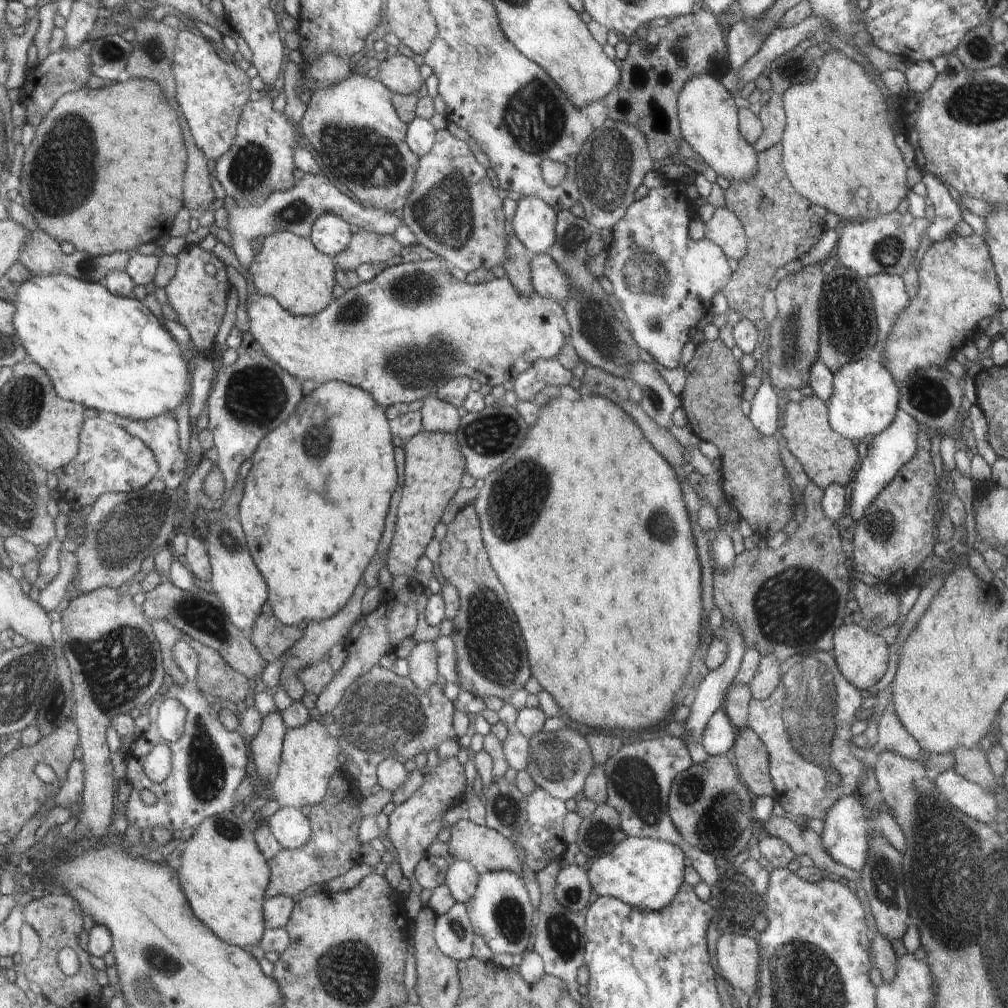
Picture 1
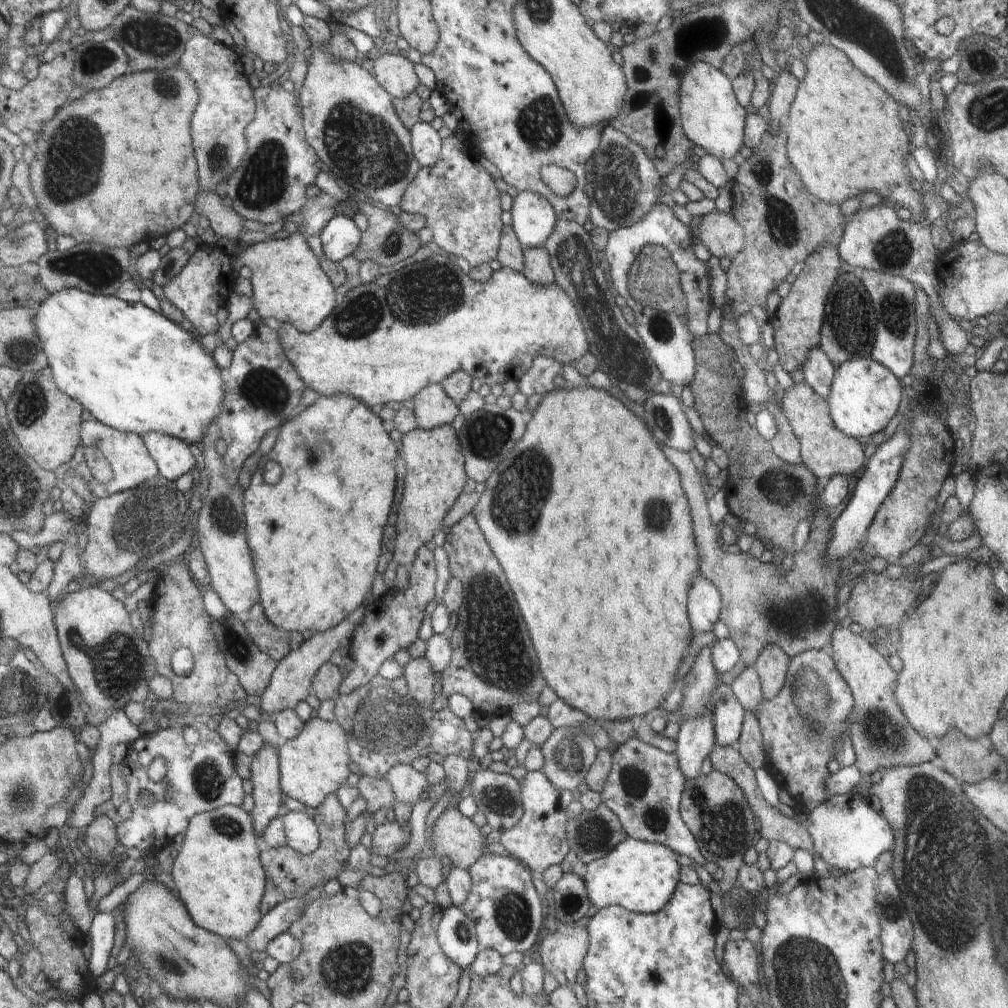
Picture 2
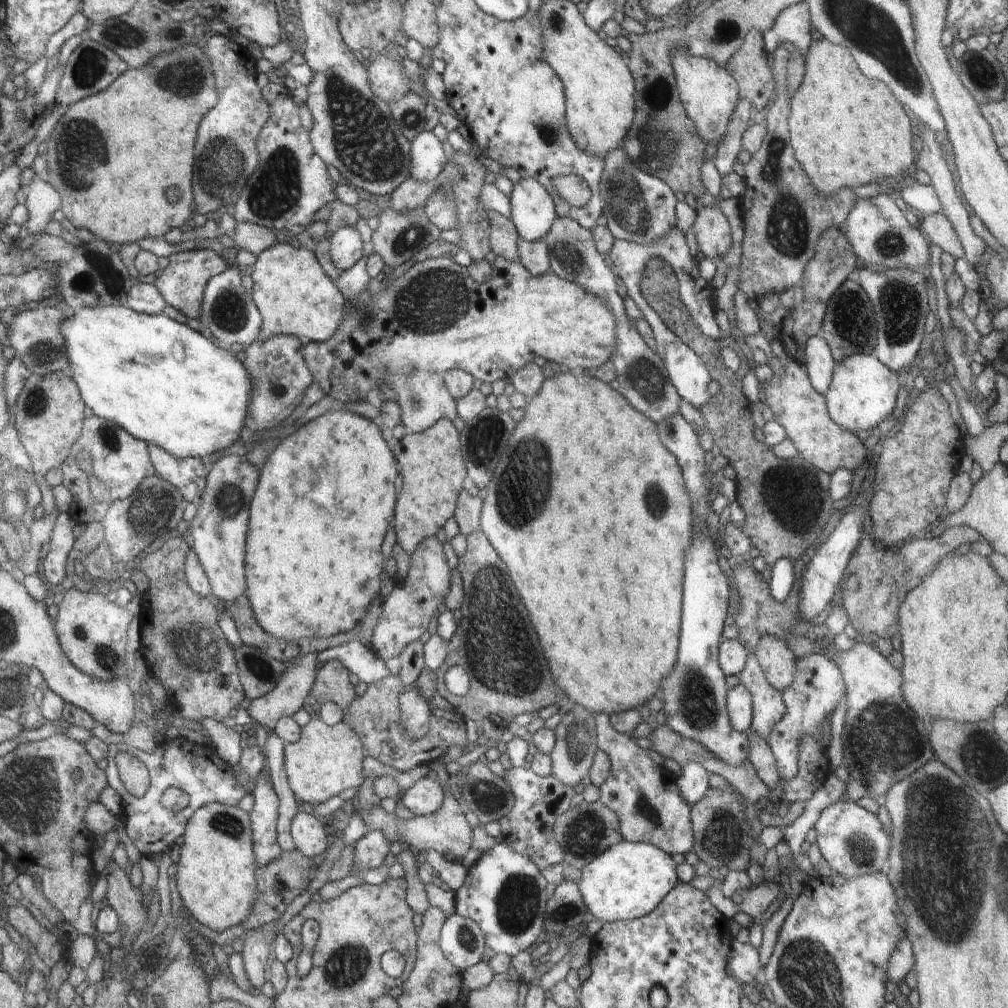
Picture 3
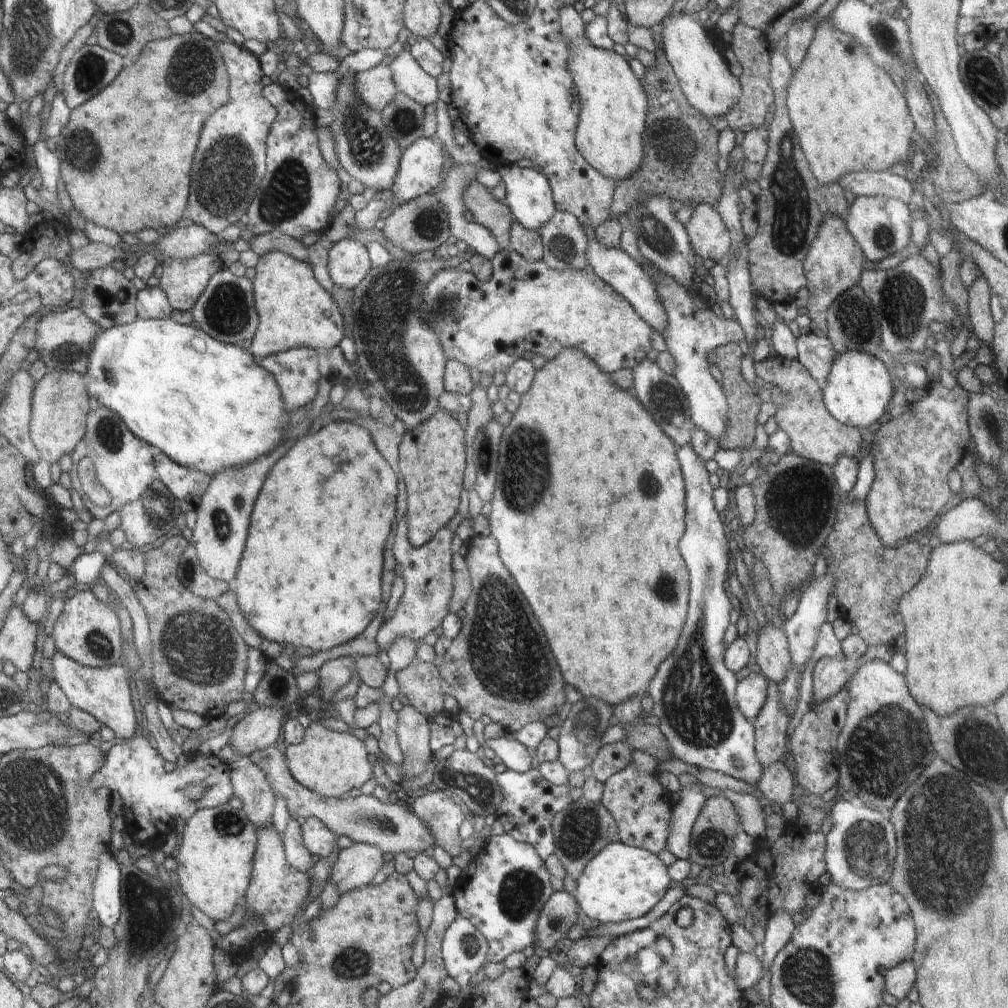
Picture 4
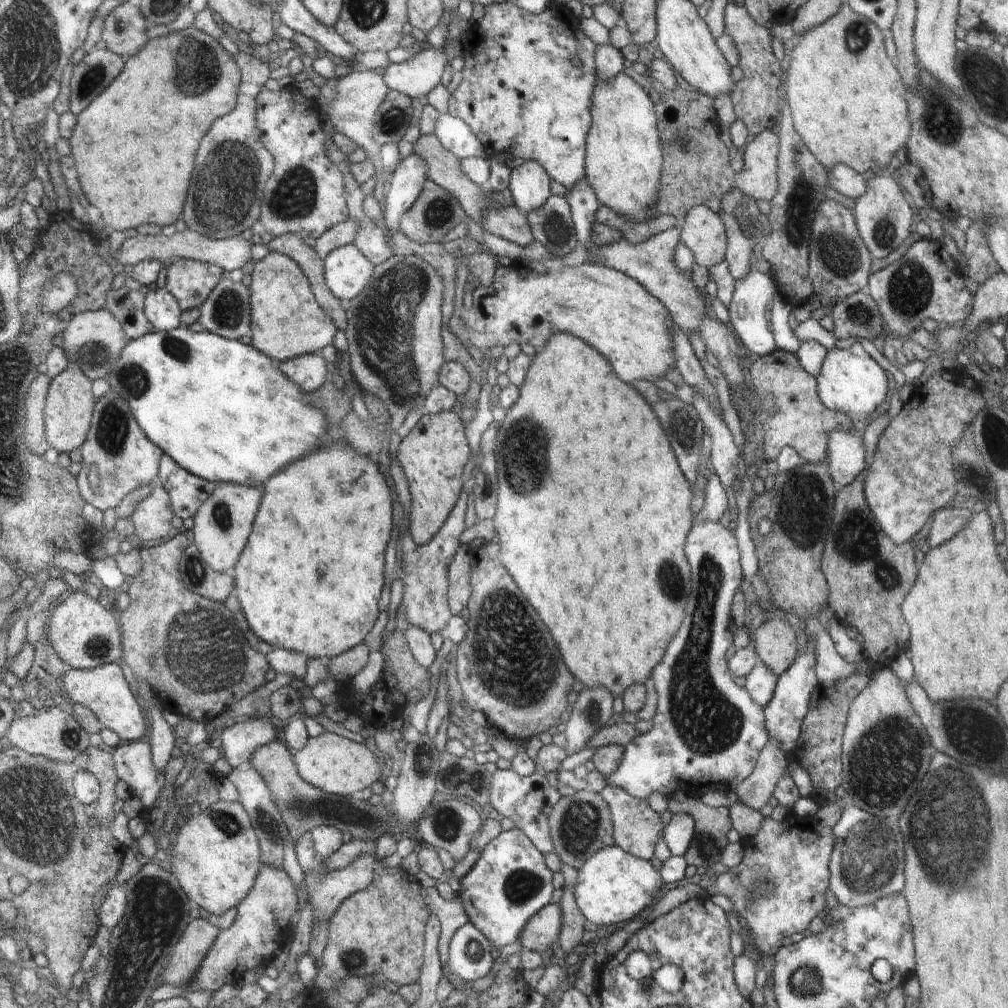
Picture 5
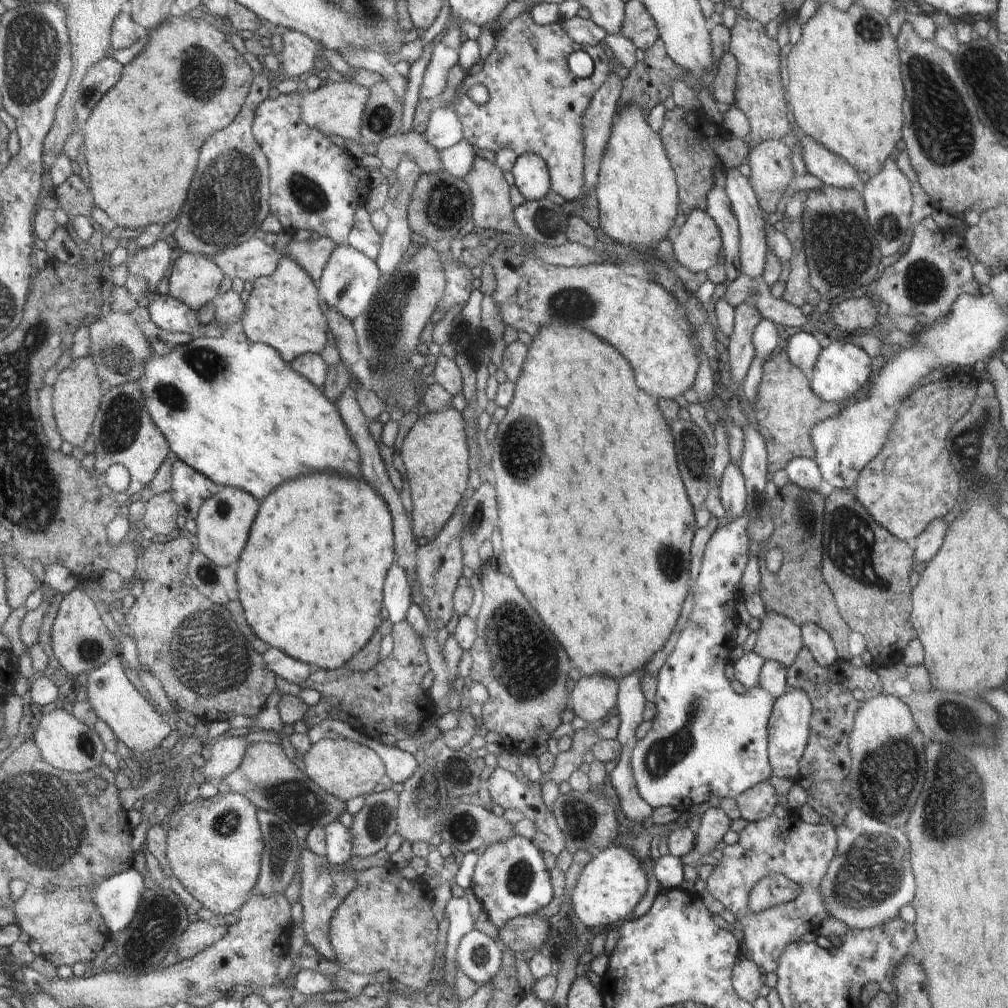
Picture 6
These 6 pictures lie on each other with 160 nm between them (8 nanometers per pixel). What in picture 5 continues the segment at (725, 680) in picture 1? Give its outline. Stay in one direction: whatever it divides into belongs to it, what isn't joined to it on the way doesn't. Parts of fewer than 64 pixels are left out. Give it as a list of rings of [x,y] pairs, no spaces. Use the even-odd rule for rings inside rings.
[[[676,812],[664,828],[664,840],[672,855],[683,857],[695,833],[695,820],[688,814]]]

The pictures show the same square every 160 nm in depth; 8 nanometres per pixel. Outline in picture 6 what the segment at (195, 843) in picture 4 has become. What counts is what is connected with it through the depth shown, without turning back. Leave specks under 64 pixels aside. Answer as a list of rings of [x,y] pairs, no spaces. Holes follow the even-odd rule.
[[[217,793],[213,797],[203,798],[200,797],[190,804],[179,804],[177,811],[172,813],[169,817],[170,830],[167,834],[167,849],[165,850],[170,868],[174,876],[180,881],[180,884],[184,886],[186,892],[189,892],[202,904],[204,907],[204,912],[212,912],[214,914],[219,914],[226,916],[227,914],[234,914],[238,912],[242,906],[245,905],[245,902],[250,900],[252,897],[255,884],[259,875],[259,870],[261,869],[261,856],[263,853],[263,838],[262,833],[259,827],[259,822],[257,819],[258,808],[253,805],[253,802],[250,802],[249,798],[246,798],[244,795],[238,793]]]

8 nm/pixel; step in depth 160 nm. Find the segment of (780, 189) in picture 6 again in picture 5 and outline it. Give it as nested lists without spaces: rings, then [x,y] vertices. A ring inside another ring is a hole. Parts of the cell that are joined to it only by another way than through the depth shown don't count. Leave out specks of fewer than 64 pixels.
[[[770,129],[760,131],[741,151],[744,166],[737,172],[737,187],[749,201],[771,201],[778,190],[779,136]]]

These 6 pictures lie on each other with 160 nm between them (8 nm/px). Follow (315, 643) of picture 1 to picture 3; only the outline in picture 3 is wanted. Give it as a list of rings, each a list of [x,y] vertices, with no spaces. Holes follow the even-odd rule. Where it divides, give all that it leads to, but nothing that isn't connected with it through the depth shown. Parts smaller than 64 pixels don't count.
[[[315,653],[298,656],[299,660],[285,668],[278,684],[267,694],[247,702],[248,714],[272,733],[282,717],[292,717],[303,708],[315,679]]]

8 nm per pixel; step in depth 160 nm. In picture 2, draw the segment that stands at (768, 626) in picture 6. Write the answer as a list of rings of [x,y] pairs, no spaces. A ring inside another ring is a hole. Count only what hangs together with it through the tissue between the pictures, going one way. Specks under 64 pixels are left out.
[[[776,645],[765,646],[758,656],[754,667],[766,699],[773,699],[784,688],[785,678],[788,676],[789,659],[789,655]]]

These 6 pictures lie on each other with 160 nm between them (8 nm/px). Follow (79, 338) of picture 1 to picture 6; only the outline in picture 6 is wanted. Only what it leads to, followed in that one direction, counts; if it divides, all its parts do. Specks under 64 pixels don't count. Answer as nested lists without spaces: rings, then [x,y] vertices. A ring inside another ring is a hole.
[[[204,336],[193,339],[187,345],[175,348],[173,352],[169,352],[167,355],[153,354],[146,365],[145,375],[133,382],[142,387],[146,397],[146,408],[152,415],[157,427],[168,439],[170,448],[174,451],[174,456],[218,485],[228,485],[229,487],[249,491],[258,500],[262,500],[278,489],[280,484],[298,477],[311,475],[312,472],[328,472],[330,470],[330,473],[349,475],[354,479],[358,476],[362,478],[361,470],[358,466],[361,463],[359,450],[353,438],[349,435],[349,430],[339,413],[337,405],[330,402],[324,396],[323,391],[314,386],[313,382],[310,382],[305,376],[295,371],[274,347],[264,343],[230,341],[225,339],[224,336],[218,339]]]

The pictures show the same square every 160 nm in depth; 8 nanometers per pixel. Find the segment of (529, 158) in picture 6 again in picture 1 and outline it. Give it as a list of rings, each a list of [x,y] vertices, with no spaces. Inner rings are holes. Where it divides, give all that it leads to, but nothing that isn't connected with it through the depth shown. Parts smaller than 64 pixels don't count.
[[[527,196],[518,200],[512,220],[514,234],[535,255],[548,252],[556,238],[556,212],[545,199]]]

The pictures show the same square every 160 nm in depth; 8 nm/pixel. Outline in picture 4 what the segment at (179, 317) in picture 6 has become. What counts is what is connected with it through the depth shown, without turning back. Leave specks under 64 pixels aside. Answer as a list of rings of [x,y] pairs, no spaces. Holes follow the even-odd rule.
[[[145,287],[137,292],[135,309],[140,319],[170,319],[173,308],[166,293],[160,287]]]

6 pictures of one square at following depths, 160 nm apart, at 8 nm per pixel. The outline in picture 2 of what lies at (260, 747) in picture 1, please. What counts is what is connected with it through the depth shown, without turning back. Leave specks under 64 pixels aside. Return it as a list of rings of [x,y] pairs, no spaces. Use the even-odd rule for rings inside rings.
[[[263,744],[263,747],[252,757],[251,776],[255,806],[253,814],[254,826],[257,833],[263,834],[264,829],[273,818],[279,816],[280,784],[278,784],[278,754],[273,746]]]

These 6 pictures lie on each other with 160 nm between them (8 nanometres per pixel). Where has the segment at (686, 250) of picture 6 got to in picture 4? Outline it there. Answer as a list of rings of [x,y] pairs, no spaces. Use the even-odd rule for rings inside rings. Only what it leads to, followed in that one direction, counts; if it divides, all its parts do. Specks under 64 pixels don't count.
[[[705,204],[695,206],[685,229],[693,251],[702,260],[716,263],[727,260],[732,249],[732,236],[714,207]]]

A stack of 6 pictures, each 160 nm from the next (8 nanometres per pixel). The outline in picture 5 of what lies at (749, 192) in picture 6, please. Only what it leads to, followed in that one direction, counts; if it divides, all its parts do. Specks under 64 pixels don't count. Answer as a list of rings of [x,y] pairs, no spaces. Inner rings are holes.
[[[752,262],[750,270],[744,278],[735,280],[735,289],[732,300],[728,303],[730,325],[736,339],[742,346],[743,350],[751,354],[760,354],[773,351],[775,340],[771,328],[766,321],[766,303],[773,300],[775,288],[772,284],[770,274],[760,273],[756,265]]]

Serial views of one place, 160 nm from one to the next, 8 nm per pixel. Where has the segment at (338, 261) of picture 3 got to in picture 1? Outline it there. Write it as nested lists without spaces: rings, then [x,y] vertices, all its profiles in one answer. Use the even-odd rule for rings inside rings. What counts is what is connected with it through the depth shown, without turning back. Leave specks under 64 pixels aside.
[[[324,213],[312,225],[310,240],[324,254],[336,257],[349,248],[350,226],[345,219],[332,213]]]

